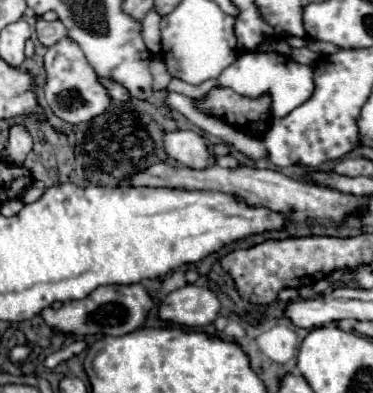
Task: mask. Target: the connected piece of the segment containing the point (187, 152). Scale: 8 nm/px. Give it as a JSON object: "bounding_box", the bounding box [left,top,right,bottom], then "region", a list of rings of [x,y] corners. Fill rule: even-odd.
{"bounding_box":[164,131,210,167],"region":[[[194,131],[164,133],[166,153],[182,167],[208,167],[210,151],[206,141]]]}

